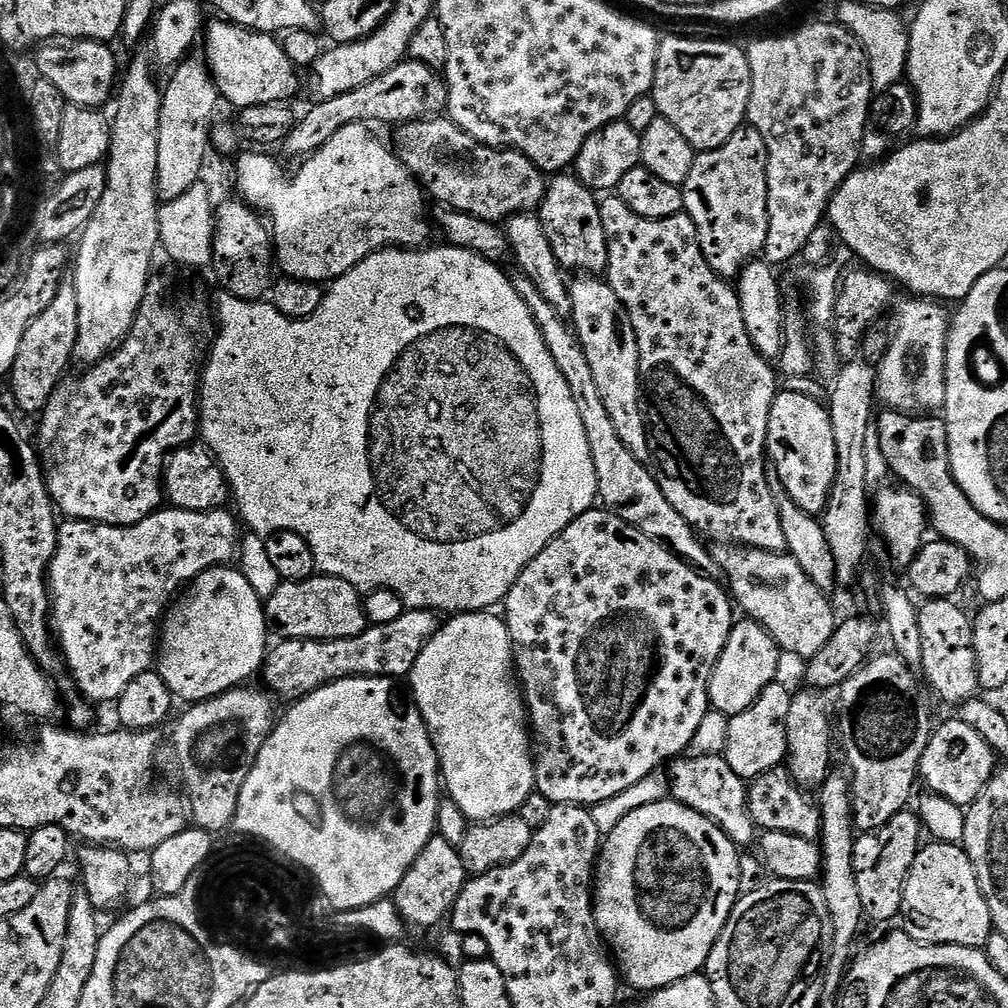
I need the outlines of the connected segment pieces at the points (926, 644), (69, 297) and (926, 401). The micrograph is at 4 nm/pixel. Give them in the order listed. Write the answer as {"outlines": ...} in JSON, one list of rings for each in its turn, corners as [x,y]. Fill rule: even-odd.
{"outlines":[[[[928,598],[918,608],[918,630],[922,630],[923,679],[927,687],[937,692],[948,704],[959,706],[971,700],[980,688],[976,670],[976,651],[972,645],[973,621],[956,605],[952,598]]],[[[71,282],[61,283],[50,306],[42,310],[28,324],[22,334],[22,346],[10,373],[12,400],[24,412],[39,414],[44,411],[53,389],[65,375],[68,362],[72,362],[78,332],[78,296]]],[[[908,298],[900,300],[892,312],[892,320],[896,323],[896,333],[884,352],[884,357],[878,361],[876,368],[875,399],[888,410],[912,410],[917,404],[920,410],[940,410],[946,402],[946,354],[948,353],[948,329],[950,327],[950,312],[947,312],[941,301],[931,298]],[[917,360],[920,363],[920,376],[908,376],[908,363]]]]}

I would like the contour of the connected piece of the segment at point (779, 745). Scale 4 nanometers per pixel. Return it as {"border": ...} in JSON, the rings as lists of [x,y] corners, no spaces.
{"border":[[[780,682],[767,684],[762,694],[742,714],[731,717],[726,730],[723,750],[724,761],[744,781],[751,782],[766,770],[774,770],[785,763],[788,755],[786,738],[786,718],[790,715],[793,693],[787,692]]]}

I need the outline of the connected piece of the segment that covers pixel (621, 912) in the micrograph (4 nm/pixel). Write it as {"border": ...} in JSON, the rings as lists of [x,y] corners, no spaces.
{"border":[[[671,798],[656,801],[626,814],[618,822],[617,828],[606,836],[598,857],[598,867],[594,873],[596,925],[601,936],[604,937],[615,963],[618,965],[619,975],[623,979],[624,976],[628,979],[630,987],[637,988],[640,994],[647,994],[656,991],[657,988],[670,986],[687,976],[695,976],[707,965],[708,952],[714,946],[716,939],[722,934],[728,916],[742,892],[742,887],[740,888],[740,856],[736,852],[739,852],[738,846],[713,820],[707,820],[705,816],[698,814],[693,808],[679,804]]]}

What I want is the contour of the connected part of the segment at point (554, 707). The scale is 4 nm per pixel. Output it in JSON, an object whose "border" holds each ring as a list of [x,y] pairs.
{"border":[[[596,506],[584,512],[563,528],[554,539],[520,571],[502,601],[502,619],[508,627],[512,658],[518,683],[524,693],[526,716],[530,721],[530,739],[536,761],[536,792],[544,795],[549,805],[582,804],[593,806],[629,790],[630,786],[653,775],[656,767],[667,765],[685,753],[693,743],[695,732],[710,711],[708,683],[722,654],[726,638],[734,623],[734,604],[719,579],[697,572],[691,564],[673,554],[659,540],[642,534],[622,518]]]}

